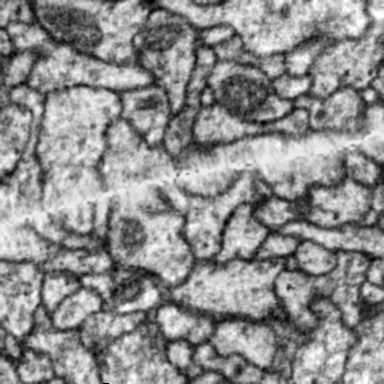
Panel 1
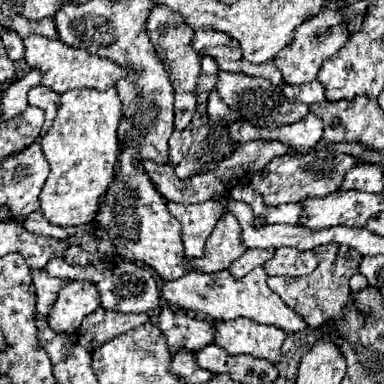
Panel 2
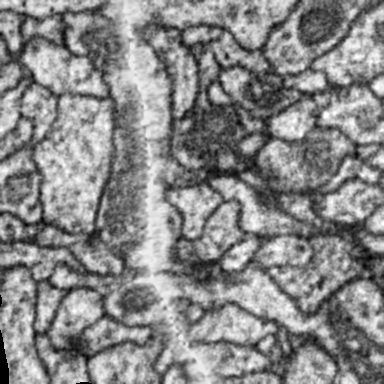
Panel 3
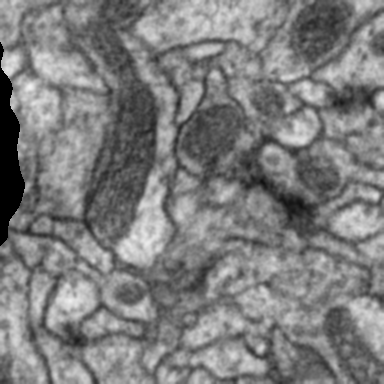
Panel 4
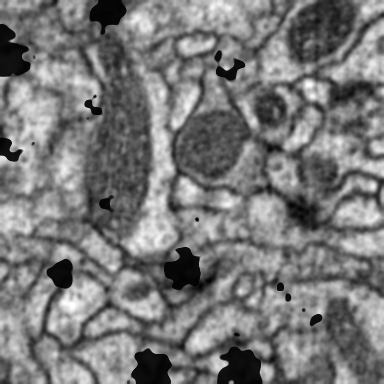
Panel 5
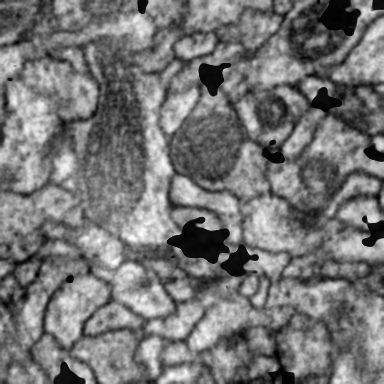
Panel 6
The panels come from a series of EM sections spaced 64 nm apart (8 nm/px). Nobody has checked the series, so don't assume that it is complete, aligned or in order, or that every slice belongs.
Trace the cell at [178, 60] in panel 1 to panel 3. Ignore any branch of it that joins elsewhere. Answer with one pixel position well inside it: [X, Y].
[166, 41]

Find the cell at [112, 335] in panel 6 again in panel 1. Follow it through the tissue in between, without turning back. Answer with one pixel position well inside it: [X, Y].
[138, 361]

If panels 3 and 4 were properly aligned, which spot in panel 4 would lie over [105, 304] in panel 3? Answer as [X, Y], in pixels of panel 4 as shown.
[98, 296]

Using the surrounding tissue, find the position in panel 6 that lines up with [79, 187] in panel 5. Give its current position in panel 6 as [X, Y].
[78, 185]

